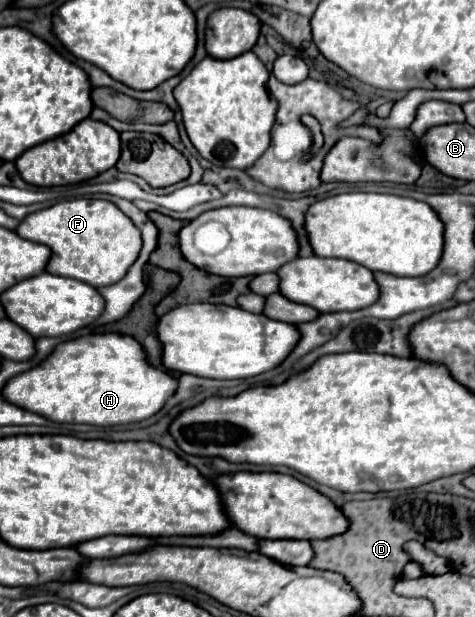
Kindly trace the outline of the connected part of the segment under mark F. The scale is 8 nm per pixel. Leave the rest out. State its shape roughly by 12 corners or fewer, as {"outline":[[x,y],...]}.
{"outline":[[109,200],[25,216],[51,248],[45,272],[93,288],[119,282],[141,232]]}

